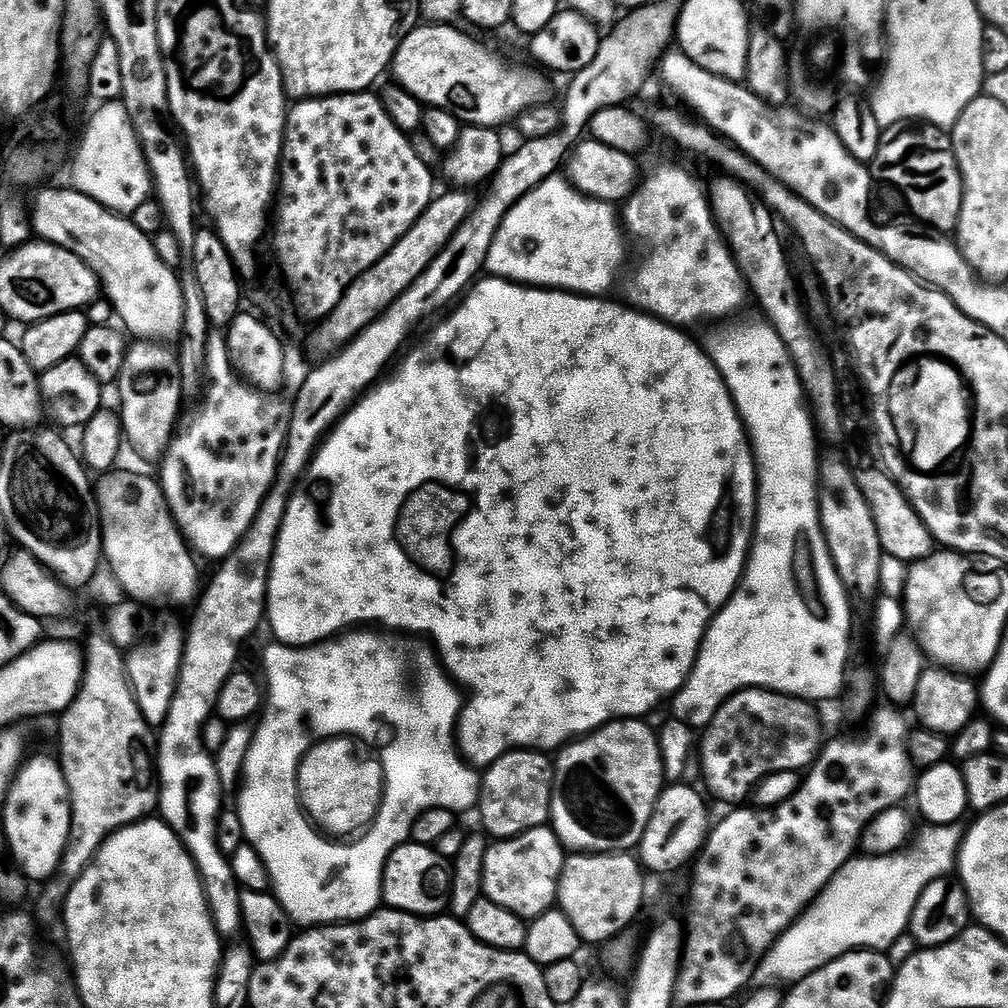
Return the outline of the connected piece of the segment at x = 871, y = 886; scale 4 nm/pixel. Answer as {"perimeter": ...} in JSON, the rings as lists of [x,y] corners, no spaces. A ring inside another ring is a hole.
{"perimeter":[[[937,824],[925,827],[916,849],[909,856],[866,856],[857,855],[848,860],[834,874],[834,878],[820,891],[819,896],[800,913],[800,917],[788,927],[780,939],[765,954],[762,968],[772,976],[781,976],[787,982],[804,980],[810,974],[822,970],[830,962],[857,950],[888,950],[888,947],[909,931],[912,911],[918,898],[930,886],[930,882],[953,875],[958,864],[960,846],[964,842],[965,829],[960,824]]]}

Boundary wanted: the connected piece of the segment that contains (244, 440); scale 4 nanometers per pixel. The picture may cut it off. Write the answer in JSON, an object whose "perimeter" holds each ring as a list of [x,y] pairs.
{"perimeter":[[[220,334],[208,337],[206,380],[206,391],[202,396],[204,405],[197,410],[188,429],[184,433],[181,431],[168,445],[168,451],[164,453],[159,465],[158,483],[164,489],[164,497],[168,509],[172,511],[173,520],[191,547],[201,557],[209,556],[215,562],[220,562],[240,545],[240,539],[252,525],[276,480],[280,455],[284,452],[284,439],[288,437],[290,408],[287,403],[276,400],[280,398],[257,392],[236,375],[236,370],[228,359],[228,341]]]}

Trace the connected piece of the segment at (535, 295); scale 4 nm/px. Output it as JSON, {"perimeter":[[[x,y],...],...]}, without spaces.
{"perimeter":[[[480,278],[480,279],[477,279],[477,280],[476,280],[476,281],[475,281],[475,283],[473,283],[473,284],[472,284],[472,285],[471,285],[471,288],[470,288],[470,291],[469,291],[469,292],[468,292],[468,293],[467,293],[467,295],[465,295],[465,296],[464,296],[464,297],[463,297],[463,299],[461,299],[461,300],[460,300],[460,301],[459,301],[459,303],[457,303],[457,304],[456,304],[456,305],[455,305],[455,307],[453,307],[453,308],[452,308],[452,309],[451,309],[451,311],[452,311],[452,310],[453,310],[453,312],[452,312],[452,313],[450,313],[450,314],[449,314],[449,316],[448,316],[448,317],[446,317],[446,318],[445,318],[445,320],[444,320],[444,321],[442,321],[442,322],[441,322],[441,324],[440,324],[440,325],[438,325],[438,326],[437,326],[437,328],[436,328],[436,329],[434,329],[434,330],[433,330],[433,332],[432,332],[432,333],[430,333],[430,334],[429,334],[429,336],[428,336],[428,337],[426,337],[426,338],[425,338],[425,340],[424,340],[424,341],[422,341],[422,342],[421,342],[421,344],[420,344],[420,345],[418,345],[418,346],[417,346],[417,348],[416,348],[416,349],[414,349],[414,350],[413,350],[413,352],[412,352],[412,353],[410,353],[410,354],[409,354],[409,356],[408,356],[408,357],[406,357],[406,358],[405,358],[405,360],[404,360],[404,361],[402,361],[402,362],[401,362],[401,364],[400,364],[400,369],[398,369],[398,370],[397,370],[397,372],[396,372],[396,373],[394,373],[394,374],[393,374],[393,376],[392,376],[392,380],[388,380],[388,381],[386,381],[386,380],[387,380],[387,379],[385,379],[385,380],[384,380],[384,381],[383,381],[383,382],[380,382],[380,383],[377,383],[377,384],[376,384],[376,385],[375,385],[375,387],[373,387],[373,388],[372,388],[372,389],[371,389],[371,391],[369,391],[369,392],[368,392],[368,393],[367,393],[367,394],[365,394],[365,395],[363,395],[363,396],[361,396],[361,397],[360,397],[360,399],[359,399],[359,400],[357,400],[357,401],[356,401],[356,403],[355,403],[355,404],[353,404],[353,405],[352,405],[352,407],[351,407],[351,408],[349,408],[349,409],[348,409],[348,411],[347,411],[347,412],[345,412],[345,413],[344,413],[344,415],[343,415],[343,416],[341,416],[341,417],[340,417],[340,423],[339,423],[339,424],[337,424],[337,425],[336,425],[336,427],[335,427],[335,428],[333,428],[333,429],[332,429],[332,431],[331,431],[331,432],[329,432],[329,433],[328,433],[328,435],[327,435],[327,437],[326,437],[326,439],[325,439],[325,440],[324,440],[324,441],[323,441],[323,443],[321,443],[321,445],[320,445],[320,447],[319,447],[319,448],[317,448],[317,450],[316,450],[316,455],[315,455],[315,456],[313,456],[313,458],[312,458],[312,462],[311,462],[311,464],[309,464],[309,466],[308,466],[308,470],[307,470],[307,472],[305,472],[305,473],[304,473],[304,475],[303,475],[303,477],[302,477],[302,479],[301,479],[301,481],[300,481],[300,483],[299,483],[299,484],[297,484],[297,486],[296,486],[296,491],[295,491],[295,492],[293,492],[293,494],[292,494],[292,499],[291,499],[291,500],[289,500],[289,502],[288,502],[288,509],[287,509],[287,510],[286,510],[286,518],[285,518],[285,519],[284,519],[284,521],[283,521],[283,522],[282,522],[282,530],[281,530],[281,531],[280,531],[280,533],[279,533],[279,534],[278,534],[278,542],[277,542],[277,543],[276,543],[276,549],[275,549],[275,550],[274,550],[274,554],[273,554],[273,555],[272,555],[272,569],[271,569],[271,570],[270,570],[270,574],[269,574],[269,575],[268,575],[268,603],[267,603],[267,605],[266,605],[266,624],[267,624],[267,627],[269,627],[269,626],[270,626],[270,627],[272,627],[272,632],[273,632],[273,634],[274,634],[274,635],[276,635],[276,636],[273,636],[273,637],[275,637],[275,639],[276,639],[276,640],[277,640],[277,641],[279,641],[279,643],[281,643],[281,644],[283,644],[283,645],[285,645],[285,646],[287,646],[287,647],[290,647],[290,648],[307,648],[307,647],[308,647],[308,645],[310,645],[310,644],[321,644],[321,643],[322,643],[322,641],[323,641],[323,640],[331,640],[331,639],[333,639],[333,638],[335,638],[335,637],[337,637],[337,636],[339,636],[339,635],[341,635],[341,633],[343,633],[343,632],[344,632],[344,631],[345,631],[345,630],[348,630],[348,629],[351,629],[351,628],[352,628],[352,627],[353,627],[353,626],[384,626],[384,625],[380,625],[380,624],[386,624],[386,625],[387,625],[387,626],[388,626],[388,627],[390,627],[390,628],[387,628],[387,629],[390,629],[390,630],[396,630],[396,629],[392,629],[392,628],[402,628],[402,629],[404,629],[404,630],[408,630],[408,631],[410,631],[410,632],[408,632],[408,633],[410,633],[410,634],[423,634],[423,635],[424,635],[424,636],[425,636],[425,637],[428,637],[428,636],[432,636],[432,637],[428,637],[428,638],[430,638],[430,640],[431,640],[431,643],[432,643],[432,644],[433,644],[433,645],[434,645],[434,648],[435,648],[435,651],[436,651],[436,652],[437,652],[437,653],[438,653],[438,655],[439,655],[439,657],[440,657],[440,659],[441,659],[441,661],[442,661],[442,663],[443,663],[443,665],[444,665],[444,667],[445,667],[445,669],[448,669],[448,670],[449,670],[449,671],[450,671],[450,672],[451,672],[451,673],[452,673],[452,674],[453,674],[453,675],[456,675],[456,676],[459,676],[459,675],[458,675],[458,674],[462,674],[462,677],[461,677],[461,679],[462,679],[462,684],[463,684],[463,687],[464,687],[464,688],[465,688],[465,687],[467,687],[467,686],[468,686],[468,685],[469,685],[469,684],[472,684],[472,688],[476,688],[476,704],[472,704],[472,708],[466,708],[466,714],[465,714],[465,716],[464,716],[464,717],[462,717],[462,718],[463,718],[463,720],[464,720],[464,728],[463,728],[463,730],[462,730],[462,731],[461,731],[461,733],[462,733],[462,734],[463,734],[463,735],[464,735],[464,740],[463,740],[463,741],[462,741],[462,742],[461,742],[461,744],[460,744],[460,745],[458,745],[458,748],[459,748],[459,751],[460,751],[460,752],[461,752],[461,753],[462,753],[462,756],[463,756],[463,759],[464,759],[464,760],[465,760],[465,761],[467,761],[467,763],[468,763],[468,764],[469,764],[469,765],[472,765],[472,766],[475,766],[475,767],[476,767],[476,768],[477,768],[477,769],[480,769],[480,770],[484,770],[484,769],[487,769],[487,767],[488,767],[488,765],[490,765],[490,764],[493,764],[493,763],[494,763],[494,762],[495,762],[495,760],[497,760],[497,759],[498,759],[498,758],[502,758],[502,757],[503,757],[503,756],[505,756],[505,755],[506,755],[506,753],[508,753],[508,752],[510,752],[510,751],[513,751],[513,750],[549,750],[549,749],[548,749],[548,748],[553,748],[553,750],[559,750],[559,749],[561,749],[561,748],[563,748],[563,747],[565,747],[565,745],[567,745],[567,744],[568,744],[568,743],[569,743],[569,742],[571,742],[571,741],[573,741],[573,740],[575,740],[575,739],[577,739],[577,738],[579,738],[579,737],[581,737],[581,736],[587,736],[587,735],[588,735],[588,733],[589,733],[589,732],[594,732],[594,731],[596,731],[596,729],[597,729],[597,728],[602,728],[602,727],[604,727],[604,725],[606,725],[606,724],[611,724],[611,723],[612,723],[612,721],[614,721],[614,720],[622,720],[622,719],[625,719],[625,718],[644,718],[644,717],[647,717],[647,715],[646,715],[646,714],[647,714],[647,712],[648,712],[648,711],[650,711],[650,710],[651,710],[651,708],[656,708],[656,707],[658,707],[658,706],[659,706],[659,704],[660,704],[660,703],[662,703],[662,702],[663,702],[663,700],[664,700],[664,699],[665,699],[665,700],[664,700],[664,703],[665,703],[665,701],[667,701],[667,700],[668,700],[668,699],[669,699],[669,698],[671,698],[671,697],[673,697],[673,696],[675,696],[675,695],[676,695],[676,693],[677,693],[677,692],[679,692],[679,691],[680,691],[680,688],[681,688],[681,686],[682,686],[682,685],[683,685],[683,684],[685,684],[685,682],[687,682],[687,681],[688,681],[688,675],[690,675],[690,674],[691,674],[691,673],[692,673],[692,668],[693,668],[693,666],[694,666],[694,665],[696,665],[696,659],[697,659],[697,658],[698,658],[698,654],[699,654],[699,653],[700,653],[700,647],[701,647],[701,646],[702,646],[702,642],[703,642],[703,641],[704,641],[704,636],[705,636],[705,635],[706,635],[706,634],[707,634],[707,632],[708,632],[708,628],[709,628],[709,627],[710,627],[710,626],[711,626],[711,625],[712,625],[712,620],[713,620],[713,618],[714,618],[714,617],[716,617],[716,616],[717,616],[717,615],[718,615],[718,614],[719,614],[719,612],[721,612],[721,611],[722,611],[722,610],[723,610],[723,609],[724,609],[724,605],[725,605],[725,604],[727,604],[727,603],[728,603],[728,600],[729,600],[729,598],[731,598],[731,596],[733,596],[733,595],[734,595],[734,593],[736,593],[736,588],[737,588],[737,586],[739,586],[739,585],[740,585],[740,577],[741,577],[741,576],[743,576],[743,575],[744,575],[744,566],[745,566],[745,564],[747,564],[747,562],[748,562],[748,553],[749,553],[749,551],[750,551],[750,549],[751,549],[751,547],[752,547],[752,542],[753,542],[753,539],[754,539],[754,529],[755,529],[755,526],[756,526],[756,493],[757,493],[757,491],[758,491],[758,485],[757,485],[757,483],[756,483],[756,457],[755,457],[755,456],[753,456],[753,454],[752,454],[752,446],[751,446],[751,443],[750,443],[750,441],[749,441],[749,439],[748,439],[748,433],[747,433],[747,431],[746,431],[746,429],[745,429],[745,426],[744,426],[744,422],[743,422],[743,420],[741,420],[741,418],[740,418],[740,412],[739,412],[739,410],[737,410],[737,408],[736,408],[736,403],[735,403],[735,402],[733,402],[733,400],[732,400],[732,395],[731,395],[731,394],[730,394],[730,390],[729,390],[729,389],[728,389],[728,387],[727,387],[727,386],[726,386],[726,382],[725,382],[725,381],[724,381],[724,379],[723,379],[723,378],[722,378],[722,374],[721,374],[721,373],[720,373],[720,371],[718,371],[718,370],[717,370],[717,369],[716,369],[716,367],[715,367],[715,366],[714,366],[714,362],[713,362],[713,361],[712,361],[712,360],[711,360],[711,358],[709,358],[709,356],[708,356],[708,353],[707,353],[707,351],[705,351],[705,349],[704,349],[704,348],[703,348],[703,347],[701,347],[701,345],[700,345],[700,348],[699,348],[699,346],[698,346],[698,345],[696,345],[696,344],[695,344],[695,342],[694,342],[694,341],[692,341],[692,340],[691,340],[691,338],[690,338],[690,337],[688,337],[688,336],[687,336],[687,334],[686,334],[686,333],[684,333],[684,332],[687,332],[687,331],[684,331],[684,330],[681,330],[681,329],[680,329],[680,328],[679,328],[679,327],[676,327],[676,326],[673,326],[673,325],[671,325],[671,324],[665,324],[665,323],[664,323],[664,321],[663,321],[663,320],[658,320],[658,319],[656,319],[656,317],[655,317],[655,316],[650,316],[650,315],[648,315],[648,313],[647,313],[647,312],[645,312],[645,311],[643,311],[643,310],[637,310],[637,309],[636,309],[636,308],[635,308],[635,307],[632,307],[632,306],[627,306],[627,307],[628,307],[628,308],[623,308],[623,306],[622,306],[622,305],[620,305],[620,304],[611,304],[611,302],[610,302],[610,301],[608,301],[608,300],[604,300],[604,299],[608,299],[608,298],[597,298],[597,297],[594,297],[594,296],[590,296],[590,295],[587,295],[587,294],[577,294],[577,293],[574,293],[574,292],[566,292],[566,291],[563,291],[563,290],[549,290],[549,289],[546,289],[546,288],[537,288],[537,287],[535,287],[535,286],[525,286],[525,285],[523,285],[523,284],[517,284],[517,283],[515,283],[515,282],[513,282],[513,281],[511,281],[511,280],[501,280],[501,279],[499,279],[499,278],[487,278],[487,279],[488,279],[488,280],[484,280],[484,279],[485,279],[485,278]]]}

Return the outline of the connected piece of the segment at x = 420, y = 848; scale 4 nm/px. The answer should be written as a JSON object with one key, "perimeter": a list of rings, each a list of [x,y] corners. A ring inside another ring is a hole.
{"perimeter":[[[401,844],[390,854],[384,866],[382,900],[389,908],[415,916],[439,916],[449,907],[452,898],[452,866],[450,860],[426,844]]]}

